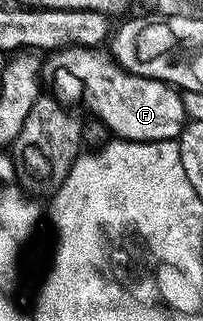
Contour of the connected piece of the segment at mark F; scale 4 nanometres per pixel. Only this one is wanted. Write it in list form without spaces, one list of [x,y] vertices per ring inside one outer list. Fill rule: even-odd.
[[[74,48],[60,55],[61,67],[53,74],[53,82],[65,94],[73,98],[85,97],[85,102],[103,120],[118,139],[131,142],[168,142],[180,139],[187,125],[182,91],[167,82],[144,78],[125,70],[108,53],[101,48]]]

